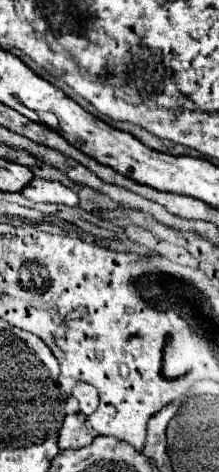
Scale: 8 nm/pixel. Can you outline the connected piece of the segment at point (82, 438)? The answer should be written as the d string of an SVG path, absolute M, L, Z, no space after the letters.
M81 414L67 416L61 430L59 430L59 448L69 450L69 448L81 448L91 444L95 438L95 432L87 426L87 420L81 418Z

